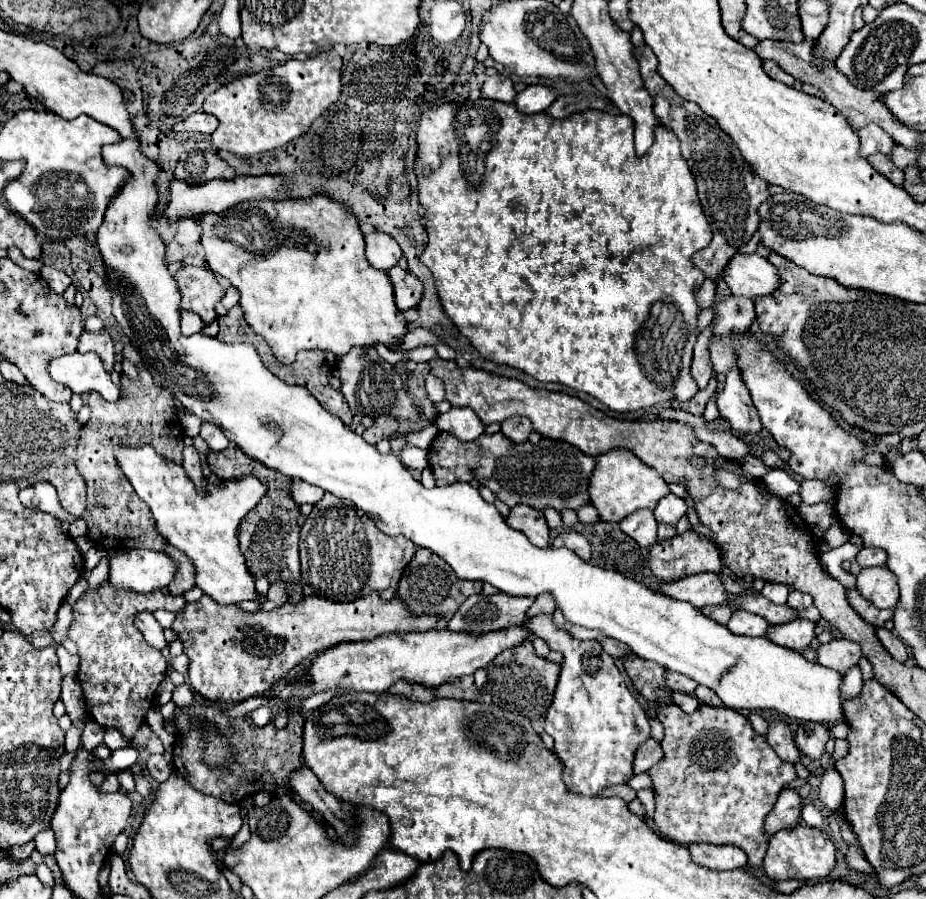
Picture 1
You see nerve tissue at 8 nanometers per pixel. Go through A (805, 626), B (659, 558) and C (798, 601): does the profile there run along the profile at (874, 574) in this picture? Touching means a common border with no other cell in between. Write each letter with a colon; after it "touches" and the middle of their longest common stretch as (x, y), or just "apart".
A: apart
B: apart
C: apart

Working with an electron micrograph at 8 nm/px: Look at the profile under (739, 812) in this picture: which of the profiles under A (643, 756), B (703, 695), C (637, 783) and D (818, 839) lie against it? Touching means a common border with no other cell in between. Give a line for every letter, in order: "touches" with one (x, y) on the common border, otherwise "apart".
A: touches (661, 759)
B: touches (711, 705)
C: touches (651, 780)
D: touches (764, 854)

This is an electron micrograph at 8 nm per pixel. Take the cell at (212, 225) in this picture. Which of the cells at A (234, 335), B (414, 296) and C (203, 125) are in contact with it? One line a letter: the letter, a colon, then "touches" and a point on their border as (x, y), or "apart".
A: touches (252, 327)
B: touches (393, 291)
C: apart

